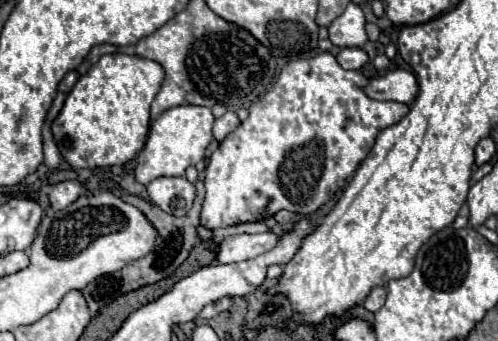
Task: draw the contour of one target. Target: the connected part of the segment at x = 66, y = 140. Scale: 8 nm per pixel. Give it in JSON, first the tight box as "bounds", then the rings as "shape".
{"bounds":[51,53,163,169],"shape":[[[115,53],[103,55],[79,77],[57,119],[51,123],[53,141],[73,169],[125,165],[143,149],[149,133],[149,107],[163,83],[163,67],[151,59]]]}

